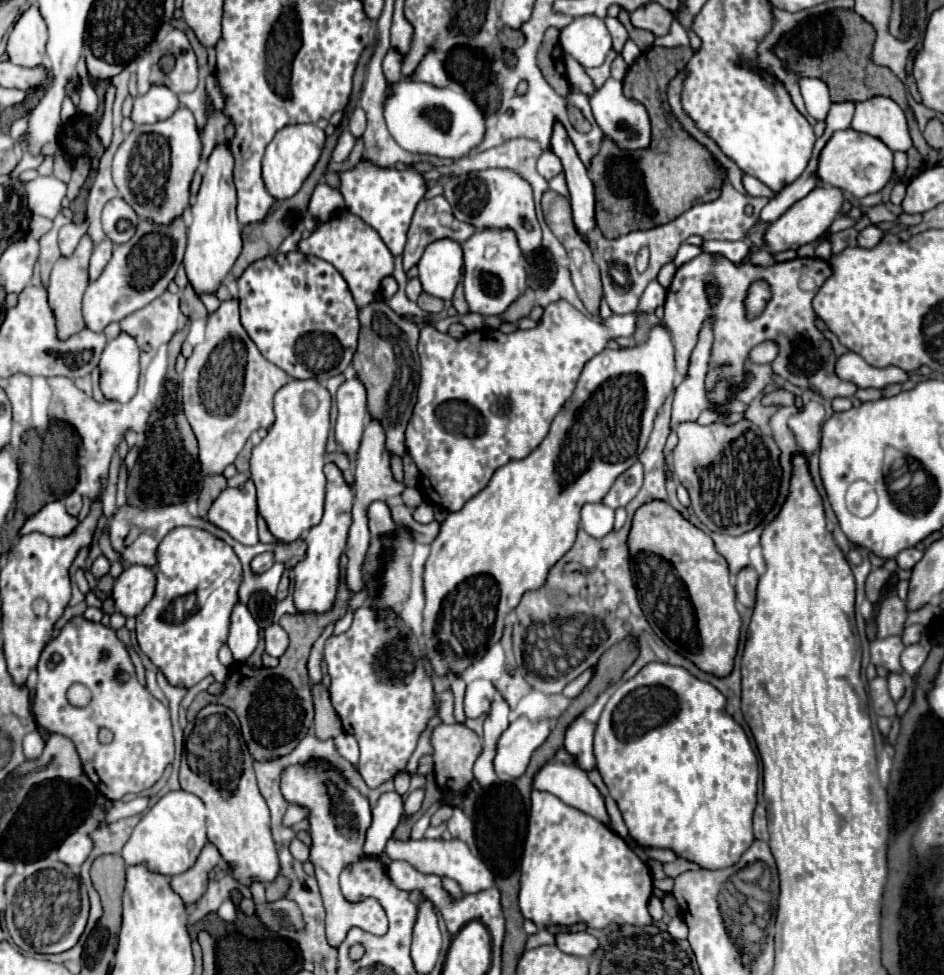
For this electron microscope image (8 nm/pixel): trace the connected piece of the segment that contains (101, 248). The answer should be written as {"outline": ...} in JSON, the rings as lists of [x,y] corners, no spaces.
{"outline":[[[104,239],[100,245],[94,247],[92,251],[92,257],[90,257],[90,271],[88,271],[88,279],[90,281],[96,281],[102,273],[102,269],[106,267],[106,263],[110,261],[112,257],[112,241],[110,239]]]}

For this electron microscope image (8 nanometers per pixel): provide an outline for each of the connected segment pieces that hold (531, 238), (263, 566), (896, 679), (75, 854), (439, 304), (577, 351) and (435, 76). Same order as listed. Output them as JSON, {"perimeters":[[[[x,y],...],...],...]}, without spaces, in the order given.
{"perimeters":[[[[486,169],[470,171],[456,179],[446,181],[444,197],[448,199],[456,219],[474,225],[476,229],[484,227],[510,227],[516,231],[520,247],[524,253],[530,253],[542,243],[542,229],[536,219],[532,187],[508,169]]],[[[272,551],[262,553],[262,555],[254,557],[254,561],[252,561],[252,569],[254,569],[254,571],[258,571],[258,573],[262,573],[262,571],[270,569],[272,565],[274,565],[274,553],[272,553]]],[[[888,673],[888,687],[890,687],[890,695],[894,701],[900,701],[902,695],[904,695],[904,689],[906,689],[906,681],[902,675],[898,673]]],[[[78,829],[76,833],[72,833],[58,849],[58,859],[70,867],[74,865],[82,865],[86,861],[86,857],[92,851],[92,837],[90,831],[82,831]]],[[[422,293],[420,297],[418,297],[418,307],[422,309],[422,311],[426,311],[426,313],[432,313],[432,315],[436,315],[436,313],[440,313],[442,311],[442,307],[444,307],[444,301],[442,299],[436,299],[436,297],[432,297],[432,295],[426,295],[426,293]]],[[[568,301],[548,305],[536,329],[518,329],[510,335],[484,327],[454,339],[448,333],[440,333],[436,327],[422,327],[418,339],[418,401],[406,427],[406,451],[420,471],[418,489],[424,501],[438,507],[442,505],[446,511],[460,511],[468,499],[488,485],[498,467],[530,455],[548,435],[552,419],[572,395],[586,361],[606,349],[614,335],[630,337],[634,329],[636,315],[612,315],[606,321],[590,319]]],[[[430,49],[424,55],[424,59],[416,67],[416,71],[410,75],[410,79],[420,79],[424,83],[432,83],[434,87],[448,87],[452,83],[450,75],[444,69],[444,61],[440,59],[438,51],[434,51],[434,49]]]]}

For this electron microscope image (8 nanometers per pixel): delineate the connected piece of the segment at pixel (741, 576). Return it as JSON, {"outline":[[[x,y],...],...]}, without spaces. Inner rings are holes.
{"outline":[[[752,567],[742,569],[736,575],[736,599],[746,607],[754,607],[754,603],[756,603],[756,585],[758,585],[758,573]]]}

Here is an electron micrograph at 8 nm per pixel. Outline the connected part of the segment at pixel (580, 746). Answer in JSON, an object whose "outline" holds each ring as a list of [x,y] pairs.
{"outline":[[[582,715],[568,727],[566,731],[566,741],[564,749],[568,755],[574,757],[574,765],[580,767],[582,771],[592,771],[594,769],[594,751],[592,751],[592,741],[594,741],[594,723],[588,723]]]}

